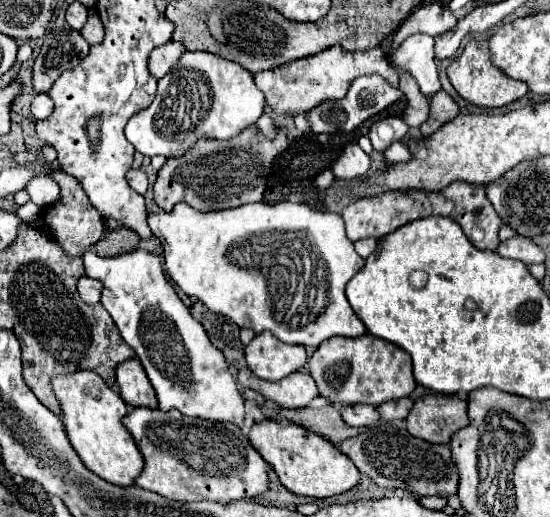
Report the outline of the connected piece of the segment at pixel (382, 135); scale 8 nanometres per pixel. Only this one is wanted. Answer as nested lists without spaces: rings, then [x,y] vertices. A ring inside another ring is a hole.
[[[390,116],[390,118],[384,118],[380,122],[376,122],[370,130],[370,142],[374,146],[374,150],[382,152],[384,148],[388,148],[392,142],[396,140],[402,140],[408,132],[408,126],[402,118],[398,116]]]

